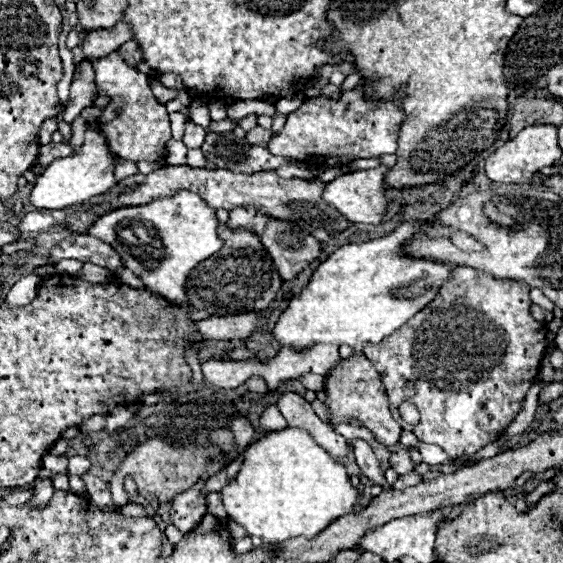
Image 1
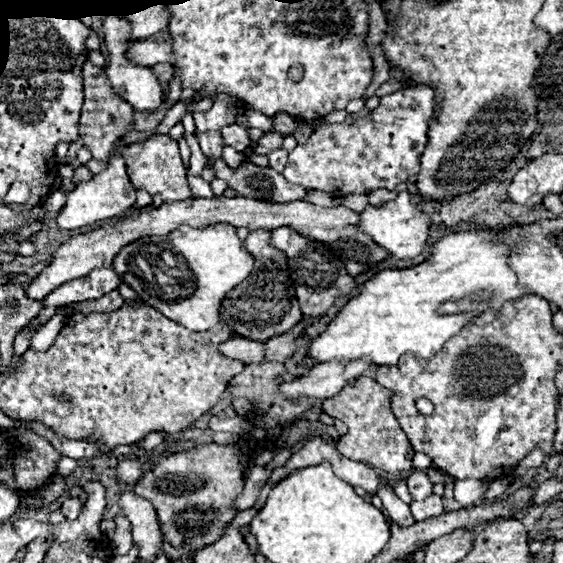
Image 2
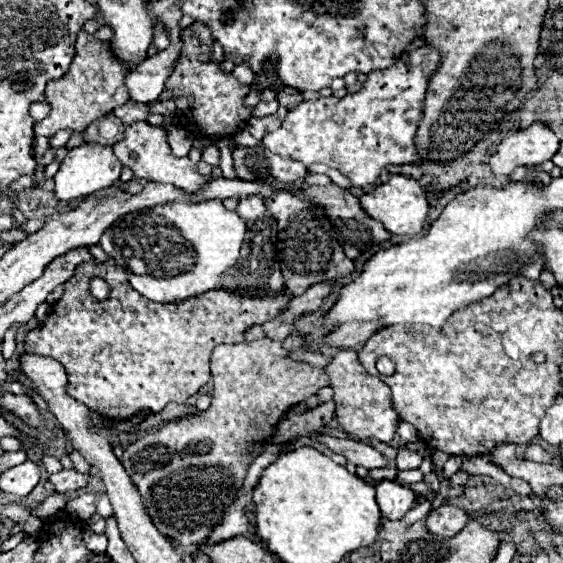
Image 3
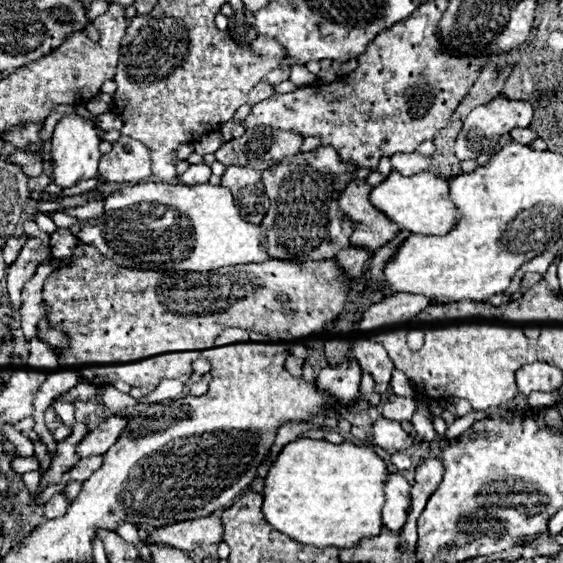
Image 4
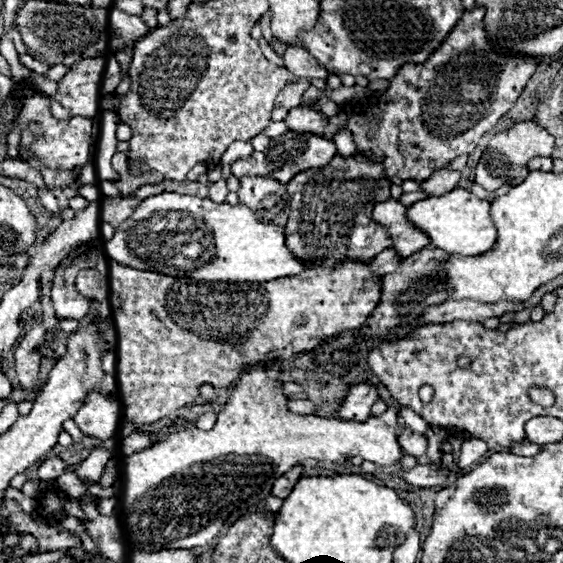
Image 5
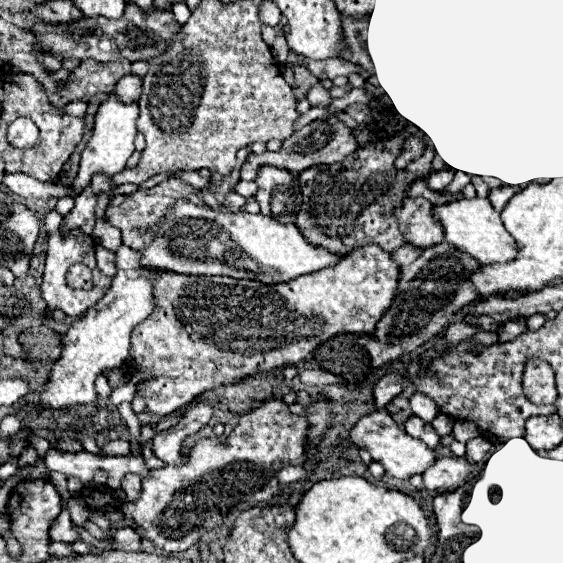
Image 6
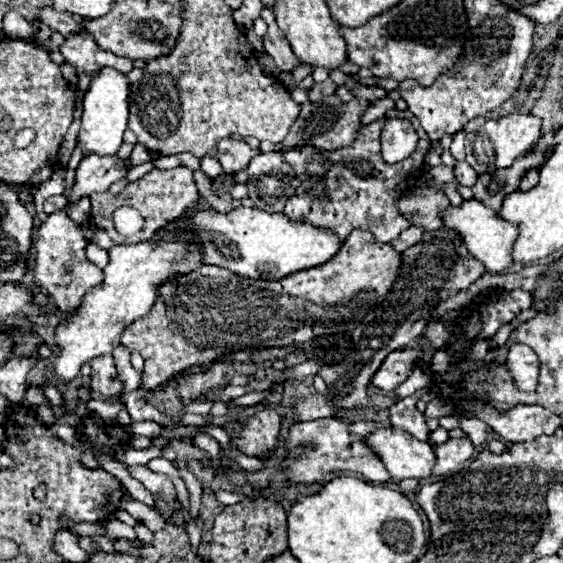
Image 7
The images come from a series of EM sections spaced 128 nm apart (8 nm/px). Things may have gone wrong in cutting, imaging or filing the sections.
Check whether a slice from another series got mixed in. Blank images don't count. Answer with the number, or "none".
none

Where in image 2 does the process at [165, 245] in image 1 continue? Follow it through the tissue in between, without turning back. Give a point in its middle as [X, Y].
[184, 276]

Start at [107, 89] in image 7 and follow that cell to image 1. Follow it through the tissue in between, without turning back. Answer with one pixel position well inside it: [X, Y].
[70, 181]

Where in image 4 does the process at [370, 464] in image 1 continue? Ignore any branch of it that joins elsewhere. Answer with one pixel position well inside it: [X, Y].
[398, 492]

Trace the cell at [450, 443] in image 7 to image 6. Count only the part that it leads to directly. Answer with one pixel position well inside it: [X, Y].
[447, 472]

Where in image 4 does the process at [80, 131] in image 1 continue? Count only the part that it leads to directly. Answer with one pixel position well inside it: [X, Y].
[76, 71]

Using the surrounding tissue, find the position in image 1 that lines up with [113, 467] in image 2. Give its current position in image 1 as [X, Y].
[97, 441]

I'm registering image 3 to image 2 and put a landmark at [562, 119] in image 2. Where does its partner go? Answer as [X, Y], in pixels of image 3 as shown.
[546, 94]

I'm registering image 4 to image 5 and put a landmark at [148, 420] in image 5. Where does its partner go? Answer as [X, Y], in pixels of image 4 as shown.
[148, 395]

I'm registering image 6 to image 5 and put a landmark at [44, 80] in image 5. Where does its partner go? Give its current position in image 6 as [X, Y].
[31, 80]

